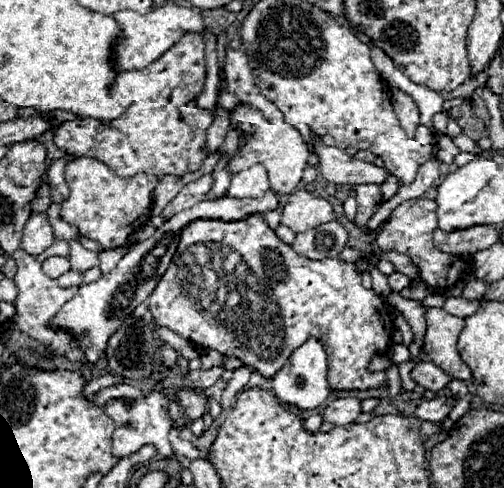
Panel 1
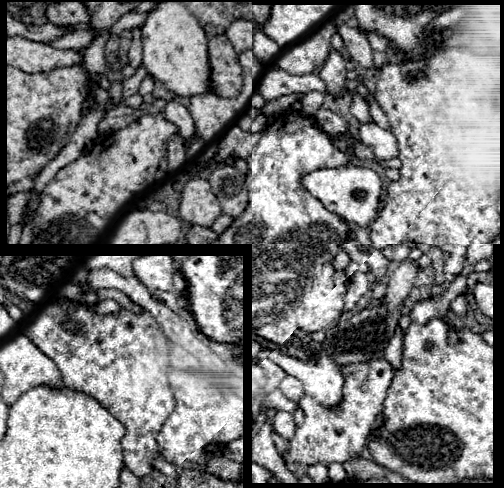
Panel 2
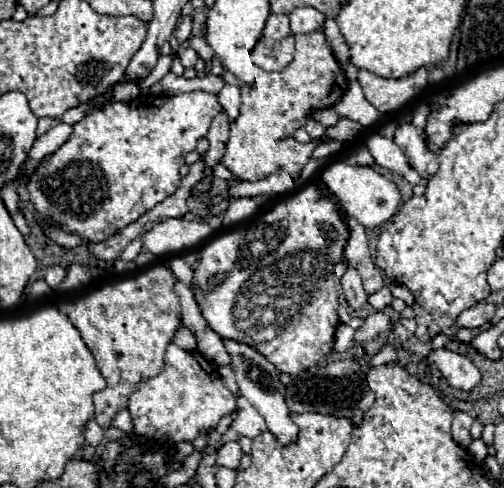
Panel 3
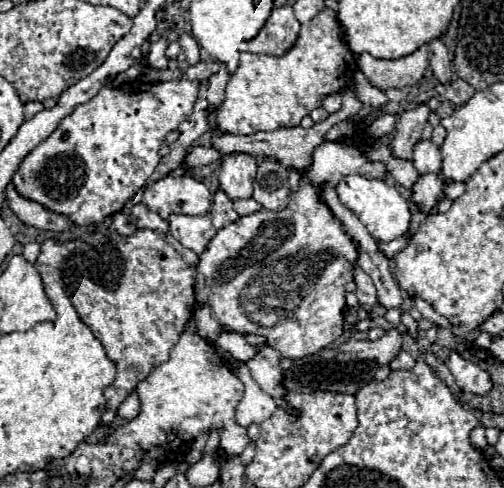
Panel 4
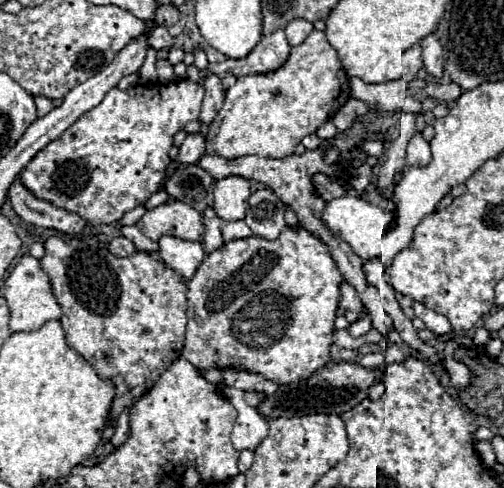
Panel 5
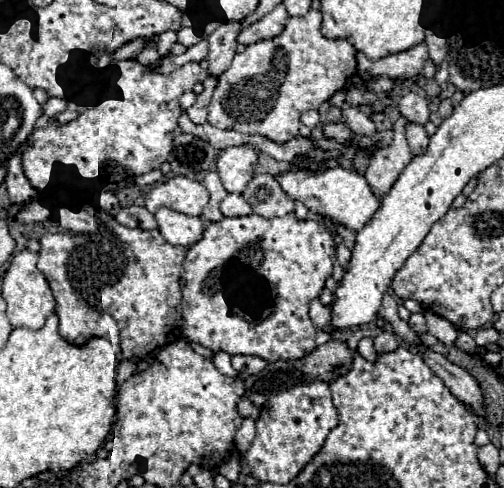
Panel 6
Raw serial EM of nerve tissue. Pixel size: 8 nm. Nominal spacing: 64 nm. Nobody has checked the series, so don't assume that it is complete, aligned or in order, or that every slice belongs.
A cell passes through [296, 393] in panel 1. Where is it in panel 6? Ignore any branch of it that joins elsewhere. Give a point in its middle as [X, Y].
[343, 195]

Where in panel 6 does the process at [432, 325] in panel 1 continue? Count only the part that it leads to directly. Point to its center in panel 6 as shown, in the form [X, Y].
[407, 65]

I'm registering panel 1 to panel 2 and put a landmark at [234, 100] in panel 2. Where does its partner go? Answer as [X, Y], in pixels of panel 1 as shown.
[431, 239]

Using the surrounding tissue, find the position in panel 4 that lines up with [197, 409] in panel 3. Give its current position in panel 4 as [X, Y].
[207, 396]

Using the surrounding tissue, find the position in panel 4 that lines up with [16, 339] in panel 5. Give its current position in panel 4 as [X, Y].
[8, 339]

